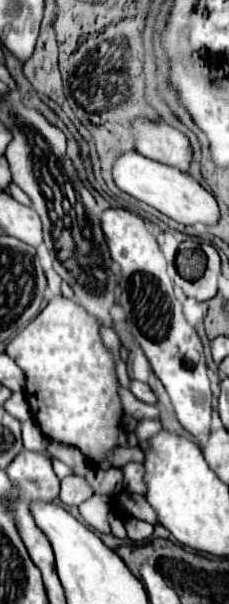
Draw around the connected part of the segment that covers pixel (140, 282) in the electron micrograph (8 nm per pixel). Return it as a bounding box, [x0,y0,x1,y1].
[101,210,211,436]

